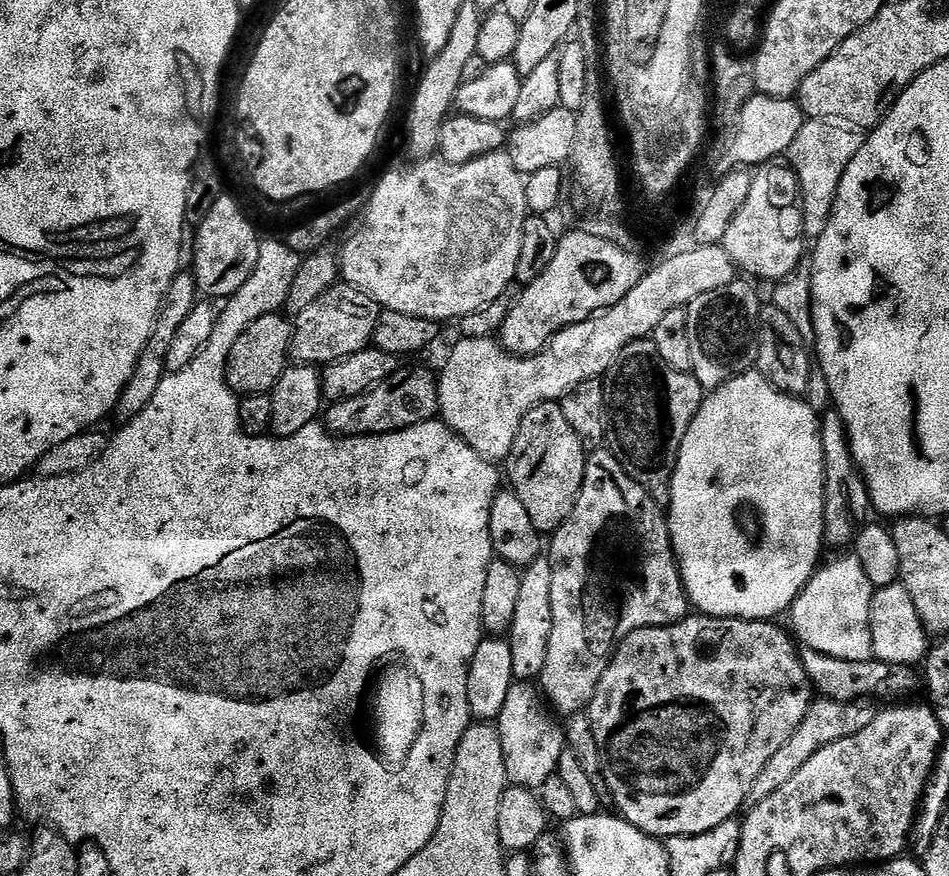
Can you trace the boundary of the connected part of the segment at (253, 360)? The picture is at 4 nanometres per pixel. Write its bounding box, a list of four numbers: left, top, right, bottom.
[226,312,293,397]

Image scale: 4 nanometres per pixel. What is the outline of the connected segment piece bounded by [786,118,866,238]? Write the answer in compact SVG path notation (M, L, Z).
M808 118L805 119L802 130L798 130L798 136L789 146L786 156L800 183L800 213L804 215L805 237L815 238L822 234L822 230L826 230L842 174L846 174L846 166L850 166L865 139L865 133L861 129L841 120Z

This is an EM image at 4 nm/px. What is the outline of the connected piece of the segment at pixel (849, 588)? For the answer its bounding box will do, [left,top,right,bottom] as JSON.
[790,555,874,662]

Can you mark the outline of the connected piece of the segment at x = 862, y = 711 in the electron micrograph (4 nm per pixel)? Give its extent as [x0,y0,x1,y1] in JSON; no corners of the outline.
[751,699,876,805]

